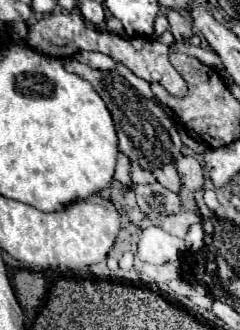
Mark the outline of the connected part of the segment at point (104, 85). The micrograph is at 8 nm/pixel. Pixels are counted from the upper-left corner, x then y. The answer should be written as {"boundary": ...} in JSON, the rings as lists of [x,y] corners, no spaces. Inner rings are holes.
{"boundary":[[[74,58],[64,60],[64,68],[68,72],[78,74],[80,78],[88,80],[94,90],[100,94],[100,98],[104,98],[112,120],[116,124],[116,132],[118,132],[118,140],[120,140],[120,150],[134,162],[138,162],[140,166],[152,170],[152,166],[162,166],[162,164],[172,164],[176,160],[176,156],[180,156],[180,148],[182,148],[182,140],[180,134],[174,126],[174,122],[148,98],[144,98],[126,78],[122,78],[120,74],[112,74],[112,72],[100,72],[100,70],[92,70],[84,64],[80,64]]]}

